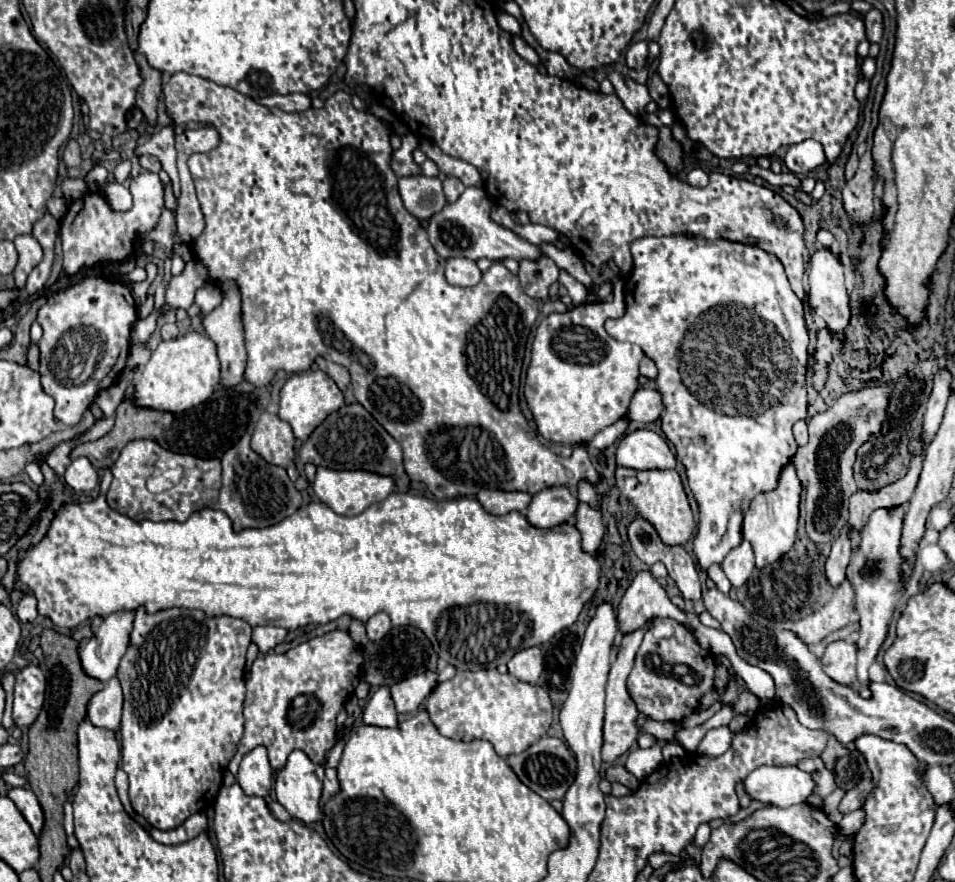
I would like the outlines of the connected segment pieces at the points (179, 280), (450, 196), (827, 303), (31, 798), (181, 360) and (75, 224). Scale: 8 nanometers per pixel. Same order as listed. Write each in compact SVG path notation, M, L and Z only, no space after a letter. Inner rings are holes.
M193 258L185 264L185 270L179 276L171 278L165 302L173 308L189 308L193 304L195 290L205 284L209 284L207 270L203 268L203 264L199 264L199 260Z
M447 178L447 180L443 182L443 192L445 192L447 202L455 202L455 200L463 194L463 190L465 190L465 186L463 186L461 180L457 180L457 178Z
M829 248L817 250L807 264L807 276L809 276L809 306L815 314L819 314L825 322L827 328L831 330L833 336L843 340L843 328L847 326L849 320L849 296L845 290L845 268Z
M11 788L9 798L17 804L21 814L25 816L25 820L33 828L35 836L41 836L41 830L43 830L43 824L45 824L45 816L43 816L41 804L35 798L35 794L31 790L27 790L27 788Z
M189 332L169 342L161 342L149 362L139 370L135 378L135 402L145 408L165 410L165 412L185 412L201 402L205 402L215 386L219 384L219 358L217 346L211 338Z
M141 174L131 180L133 208L129 212L115 212L107 206L99 192L87 192L83 198L75 200L61 220L61 240L63 240L63 270L67 274L77 274L83 266L95 266L99 262L109 262L111 256L129 256L127 244L135 244L135 238L147 228L159 222L163 212L163 184L157 174Z

